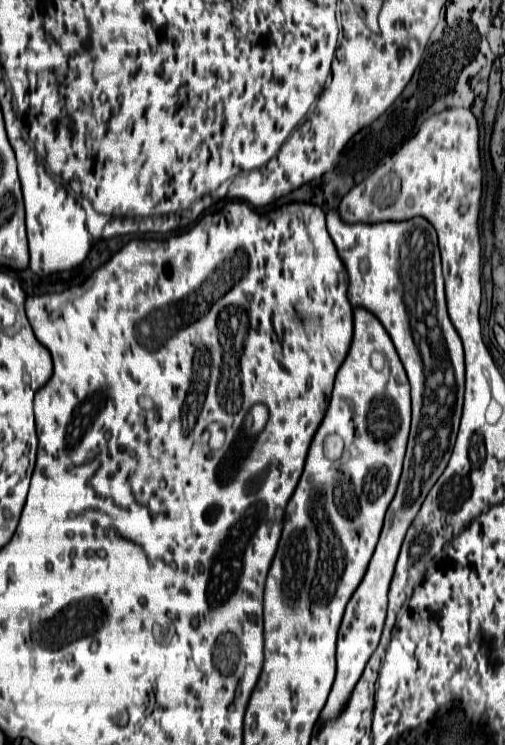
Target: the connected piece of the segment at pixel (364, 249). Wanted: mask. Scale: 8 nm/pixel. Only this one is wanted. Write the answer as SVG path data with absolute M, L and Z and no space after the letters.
M338 209L326 213L328 233L348 269L350 289L348 299L352 307L368 309L388 331L394 347L402 359L412 387L412 431L408 451L404 459L404 471L394 501L386 513L384 529L370 561L370 567L348 601L342 627L338 633L336 649L336 681L320 713L318 725L334 721L346 709L346 703L370 659L378 647L384 617L386 617L386 593L394 573L400 545L406 529L416 517L426 493L438 481L448 465L464 405L464 351L462 341L452 327L446 301L444 281L440 265L440 249L434 227L422 217L408 221L384 221L384 223L344 223Z

